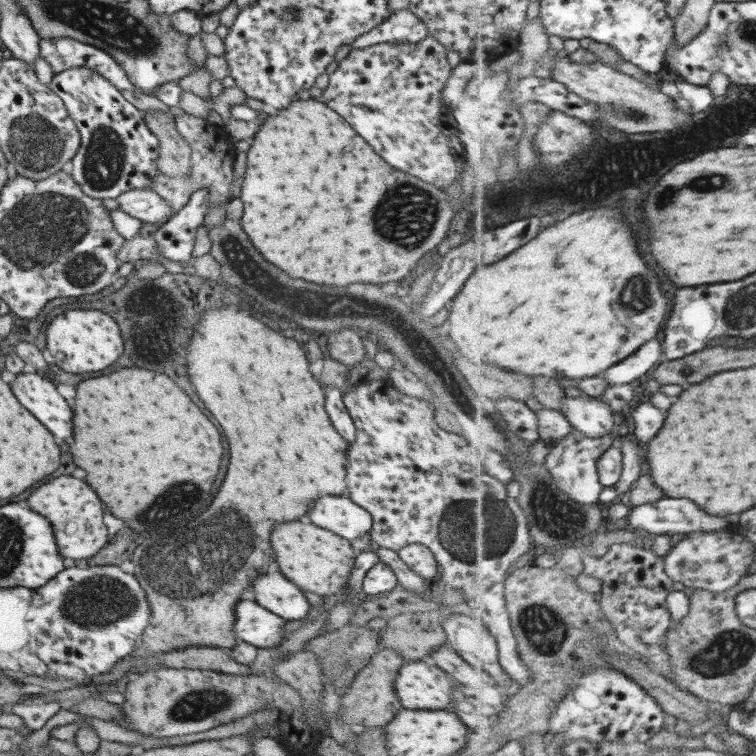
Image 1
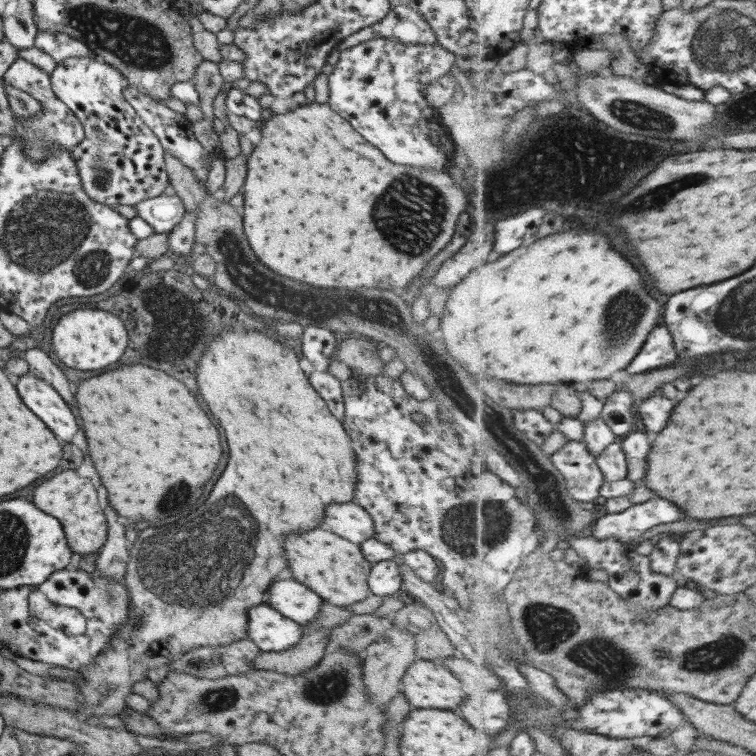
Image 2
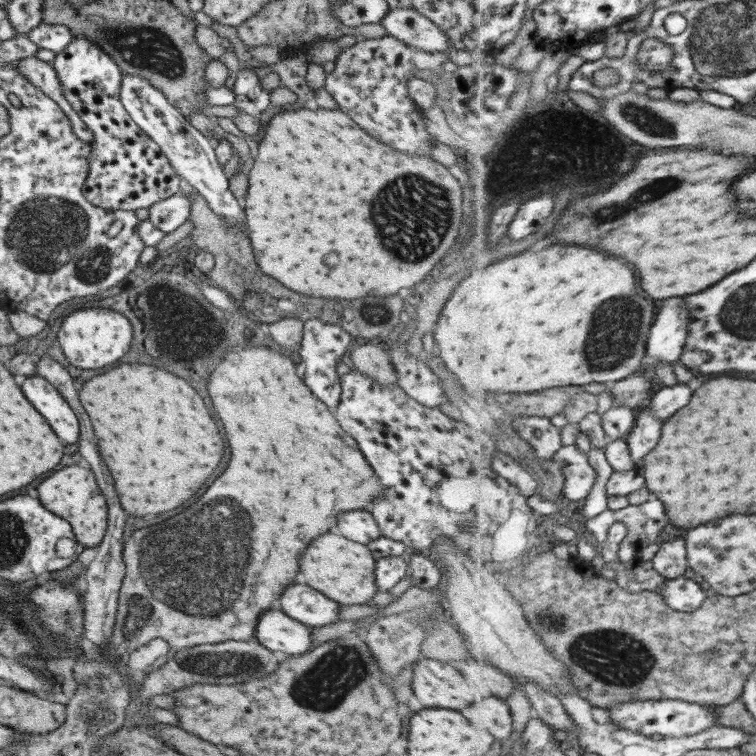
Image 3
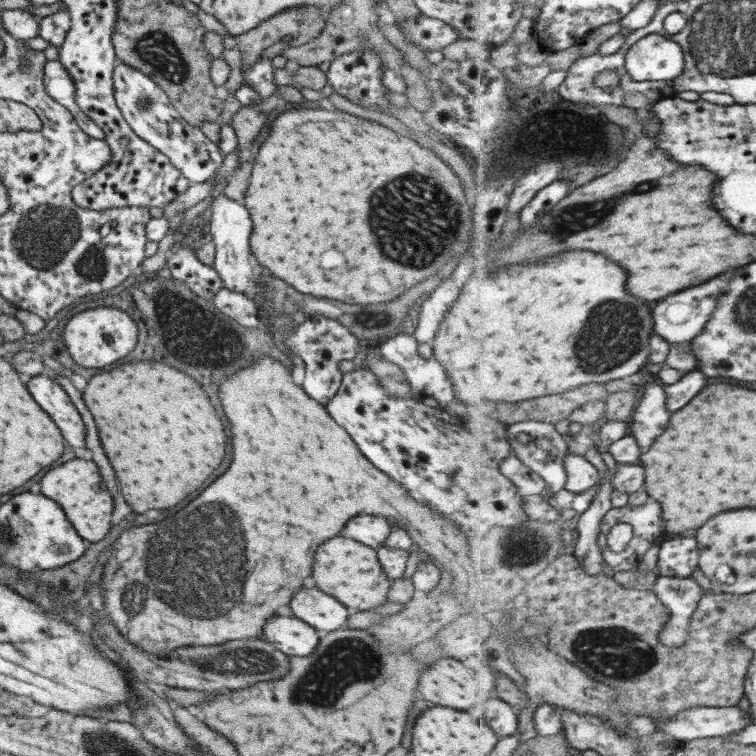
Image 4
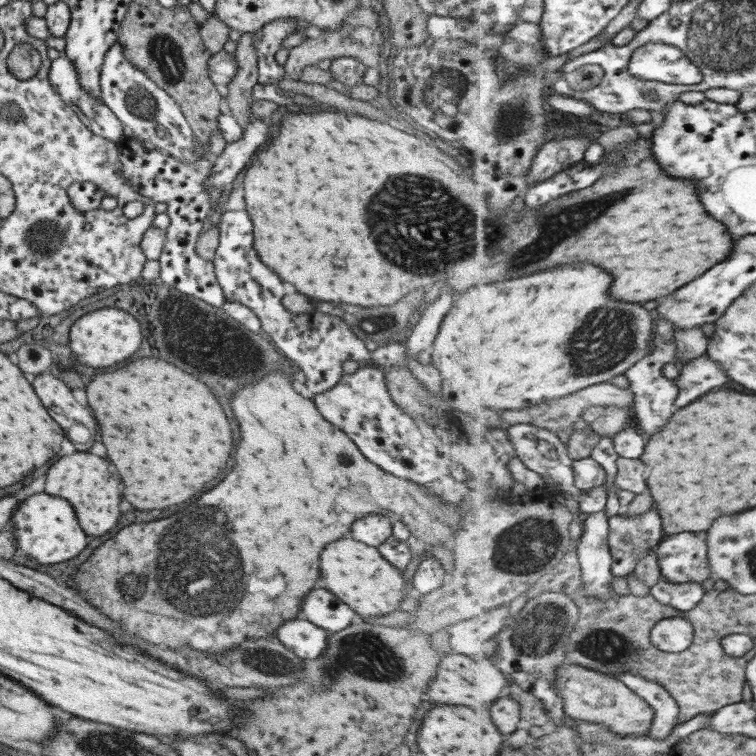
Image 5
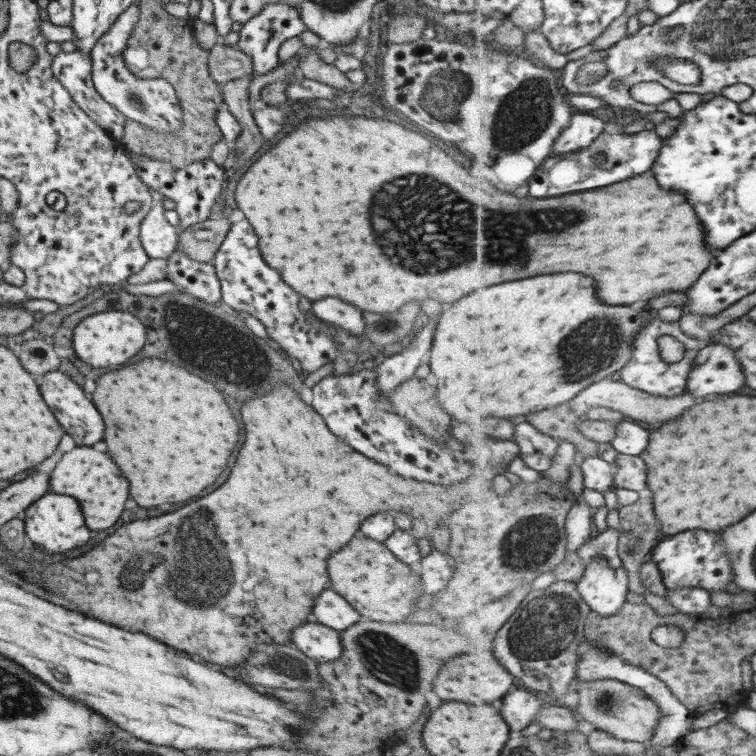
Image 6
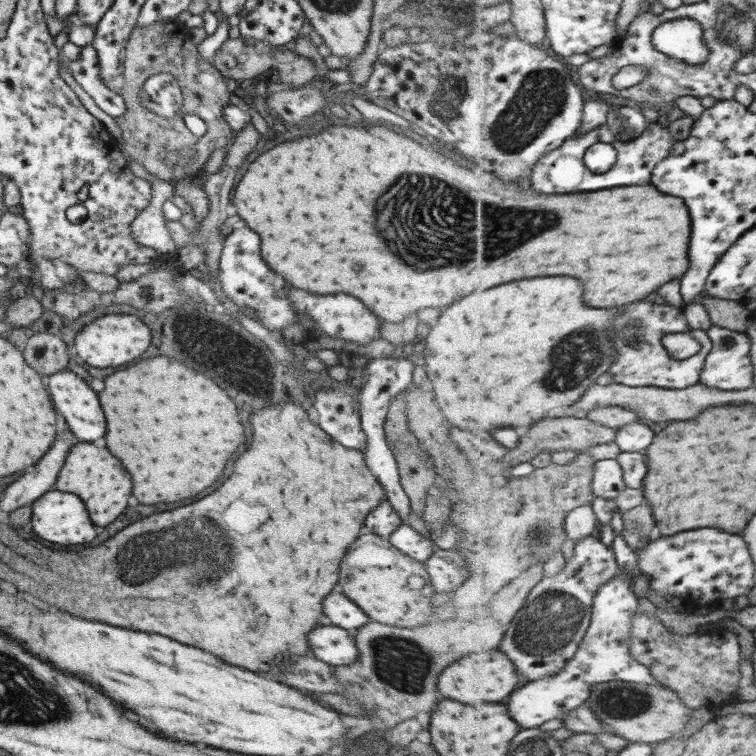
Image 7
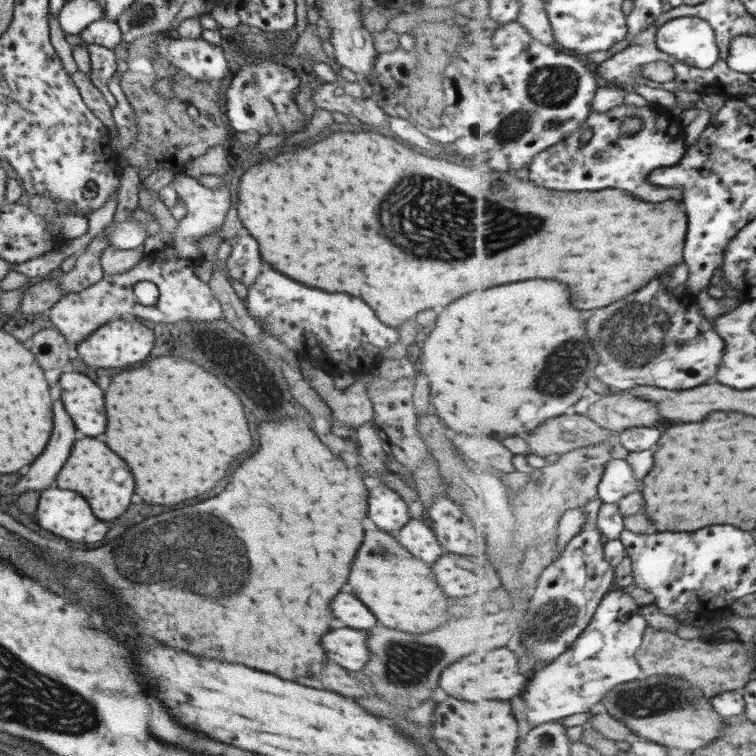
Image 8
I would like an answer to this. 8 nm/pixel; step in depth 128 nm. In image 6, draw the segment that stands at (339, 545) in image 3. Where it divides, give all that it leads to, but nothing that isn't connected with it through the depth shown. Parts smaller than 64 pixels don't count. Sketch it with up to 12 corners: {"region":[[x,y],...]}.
{"region":[[353,538],[327,560],[361,616],[403,622],[423,592],[416,566]]}

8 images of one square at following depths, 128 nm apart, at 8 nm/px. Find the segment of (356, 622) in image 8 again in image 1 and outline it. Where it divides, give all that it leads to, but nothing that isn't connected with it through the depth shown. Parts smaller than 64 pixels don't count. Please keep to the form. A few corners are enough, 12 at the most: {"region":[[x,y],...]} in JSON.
{"region":[[279,571],[255,578],[255,603],[287,621],[310,604]]}

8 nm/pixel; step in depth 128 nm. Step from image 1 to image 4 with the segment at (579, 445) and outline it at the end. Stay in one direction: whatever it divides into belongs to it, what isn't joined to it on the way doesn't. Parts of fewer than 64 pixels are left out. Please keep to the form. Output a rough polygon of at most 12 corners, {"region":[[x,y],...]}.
{"region":[[568,452],[566,489],[585,493],[600,483],[599,470]]}

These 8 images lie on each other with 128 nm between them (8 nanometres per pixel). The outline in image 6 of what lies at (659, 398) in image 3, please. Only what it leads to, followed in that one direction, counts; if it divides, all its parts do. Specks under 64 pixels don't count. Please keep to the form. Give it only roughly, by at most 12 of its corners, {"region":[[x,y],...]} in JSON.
{"region":[[717,338],[702,348],[686,390],[737,392],[747,378],[737,351]]}

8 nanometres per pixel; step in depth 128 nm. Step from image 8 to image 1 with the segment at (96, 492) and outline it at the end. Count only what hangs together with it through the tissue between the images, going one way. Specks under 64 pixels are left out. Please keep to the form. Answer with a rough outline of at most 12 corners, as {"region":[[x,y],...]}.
{"region":[[53,478],[27,506],[51,522],[63,558],[108,542],[101,502],[79,478]]}

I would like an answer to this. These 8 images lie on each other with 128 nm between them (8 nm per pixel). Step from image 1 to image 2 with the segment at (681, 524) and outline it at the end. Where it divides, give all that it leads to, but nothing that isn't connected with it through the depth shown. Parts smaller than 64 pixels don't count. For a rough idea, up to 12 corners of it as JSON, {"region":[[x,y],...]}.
{"region":[[653,498],[619,514],[601,512],[591,534],[632,547],[651,528],[683,520]]}

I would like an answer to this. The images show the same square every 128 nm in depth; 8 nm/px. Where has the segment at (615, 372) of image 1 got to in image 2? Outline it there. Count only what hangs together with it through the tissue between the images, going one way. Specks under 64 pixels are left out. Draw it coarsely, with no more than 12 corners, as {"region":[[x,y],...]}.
{"region":[[667,323],[651,331],[627,374],[659,369],[680,359]]}

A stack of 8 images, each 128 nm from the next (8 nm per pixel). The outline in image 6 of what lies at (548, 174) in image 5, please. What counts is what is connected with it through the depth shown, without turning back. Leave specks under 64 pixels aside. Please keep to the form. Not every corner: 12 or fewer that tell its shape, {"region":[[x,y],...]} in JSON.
{"region":[[576,111],[549,157],[579,151],[601,135],[606,122]]}

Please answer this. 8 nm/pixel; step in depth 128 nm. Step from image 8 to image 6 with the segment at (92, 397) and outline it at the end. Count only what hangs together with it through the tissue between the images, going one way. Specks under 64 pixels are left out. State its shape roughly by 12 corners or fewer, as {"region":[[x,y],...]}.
{"region":[[67,375],[39,384],[55,420],[75,446],[103,438],[103,422]]}

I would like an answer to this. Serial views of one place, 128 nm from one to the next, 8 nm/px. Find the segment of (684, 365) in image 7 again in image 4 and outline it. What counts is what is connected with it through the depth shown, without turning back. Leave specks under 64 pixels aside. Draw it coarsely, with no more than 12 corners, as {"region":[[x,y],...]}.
{"region":[[647,381],[631,435],[649,448],[669,426],[666,386]]}

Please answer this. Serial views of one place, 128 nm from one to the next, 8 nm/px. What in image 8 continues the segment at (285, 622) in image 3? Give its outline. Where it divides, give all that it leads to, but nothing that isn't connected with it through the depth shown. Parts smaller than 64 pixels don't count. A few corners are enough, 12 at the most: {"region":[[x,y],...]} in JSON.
{"region":[[337,628],[321,638],[329,660],[357,672],[371,656],[363,632]]}

